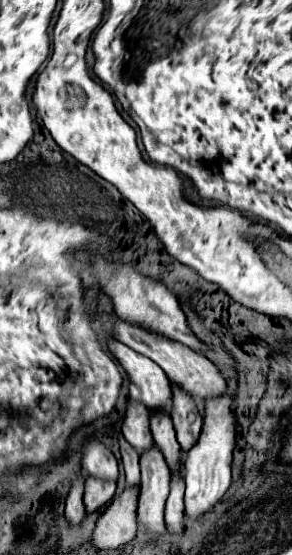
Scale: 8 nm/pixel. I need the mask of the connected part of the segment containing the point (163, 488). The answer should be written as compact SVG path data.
M157 445L153 449L145 449L139 459L141 465L141 493L139 493L139 511L137 521L143 529L149 529L153 535L161 535L165 531L163 511L169 495L169 467L165 465L165 457Z

